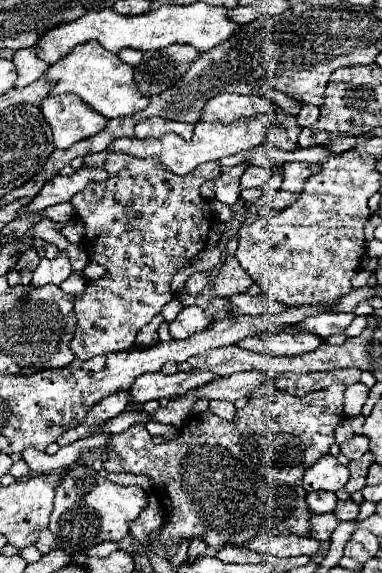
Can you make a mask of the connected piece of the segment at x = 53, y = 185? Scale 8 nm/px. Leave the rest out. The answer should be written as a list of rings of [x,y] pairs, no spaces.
[[[82,166],[72,176],[56,176],[44,184],[40,194],[34,196],[34,200],[28,206],[24,206],[24,210],[20,210],[20,214],[40,212],[48,206],[54,206],[60,202],[70,202],[72,196],[78,194],[80,190],[84,190],[88,184],[100,184],[106,180],[108,180],[108,172],[104,168],[94,168],[94,166]]]

